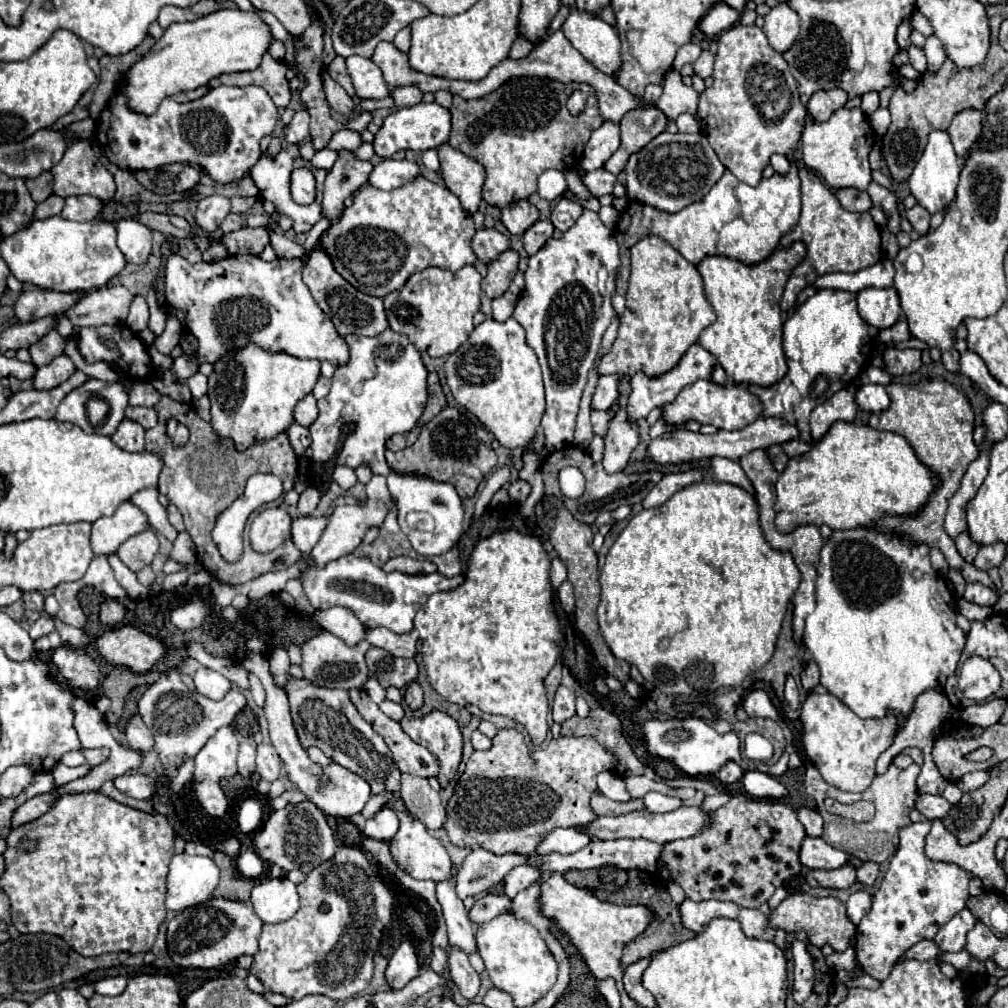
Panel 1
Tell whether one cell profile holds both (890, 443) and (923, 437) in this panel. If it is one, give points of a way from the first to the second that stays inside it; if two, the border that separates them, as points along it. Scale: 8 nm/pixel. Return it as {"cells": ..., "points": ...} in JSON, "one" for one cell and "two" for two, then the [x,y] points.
{"cells":"two","points":[[867,423],[876,430],[895,432],[904,436],[912,445],[912,448],[914,448],[916,456],[926,466],[932,468],[937,475]]}

